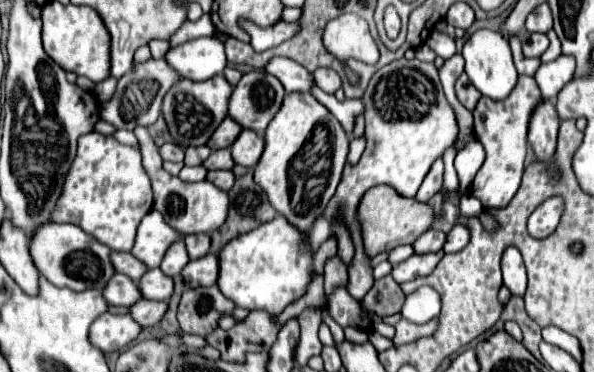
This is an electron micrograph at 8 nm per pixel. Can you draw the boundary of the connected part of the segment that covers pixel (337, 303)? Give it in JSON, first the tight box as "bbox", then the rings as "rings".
{"bbox":[325,288,369,330],"rings":[[[335,288],[325,298],[327,312],[339,326],[355,326],[361,330],[369,330],[369,320],[361,320],[361,304],[353,296],[349,296],[345,288]]]}

